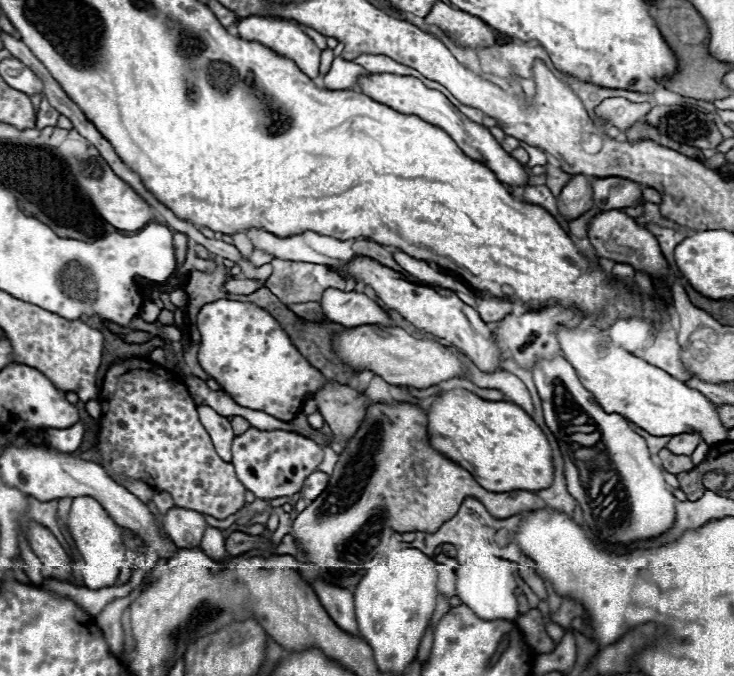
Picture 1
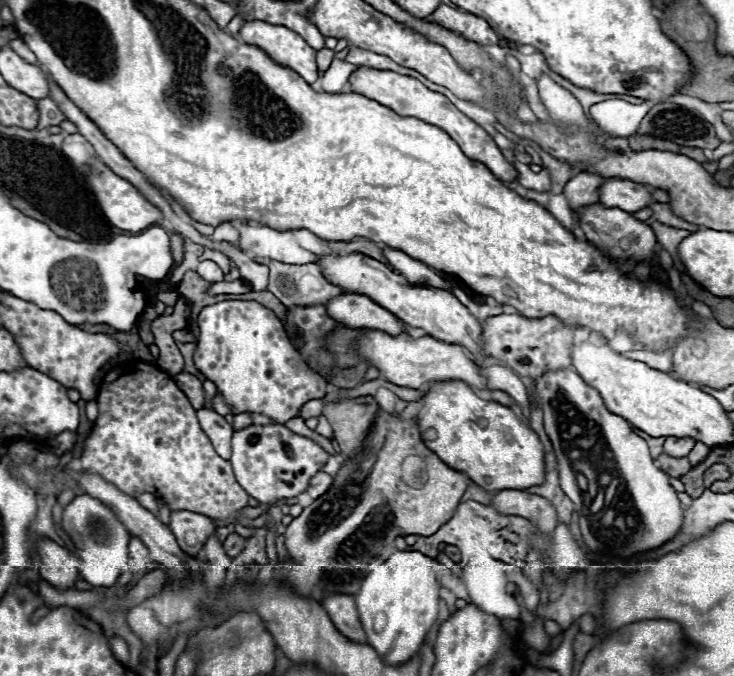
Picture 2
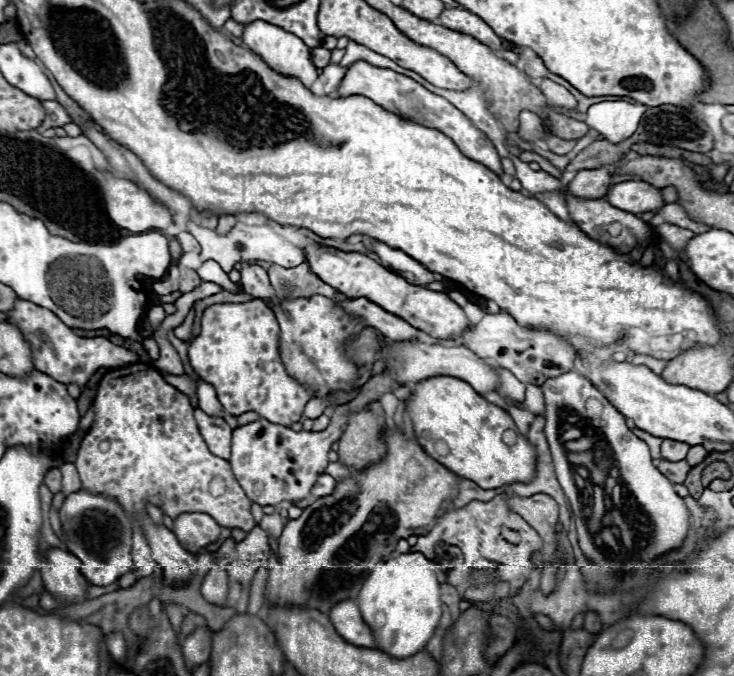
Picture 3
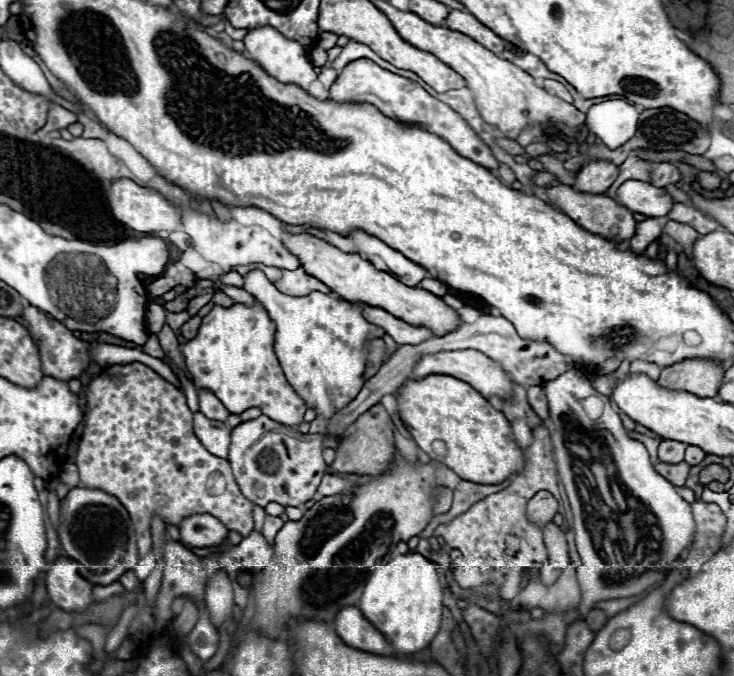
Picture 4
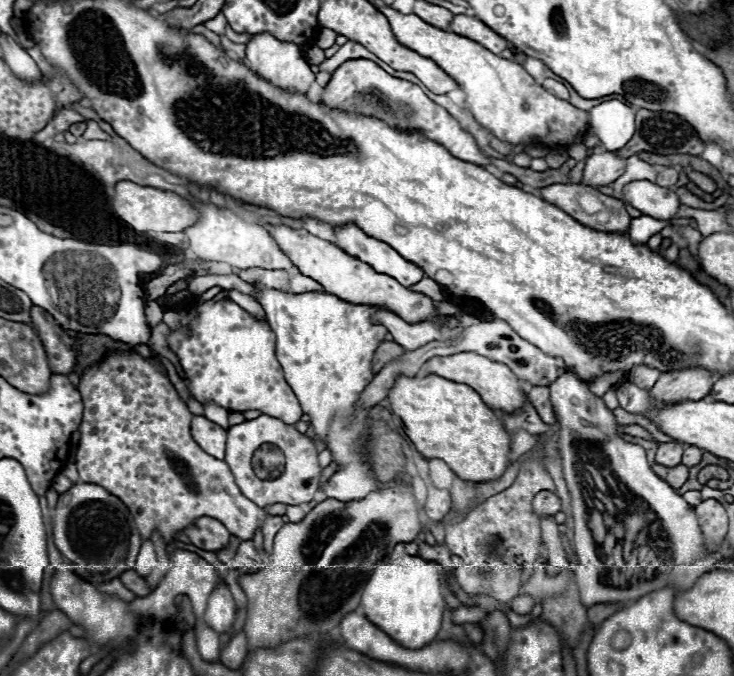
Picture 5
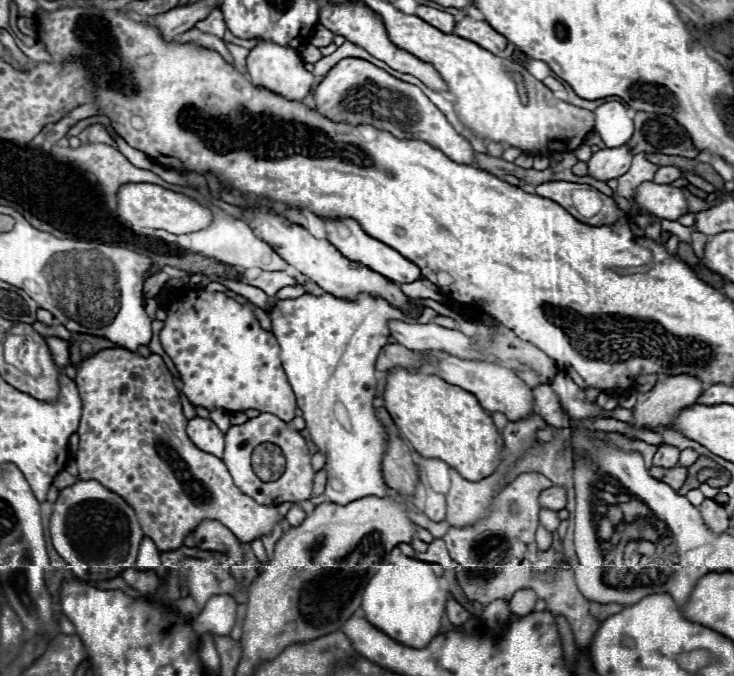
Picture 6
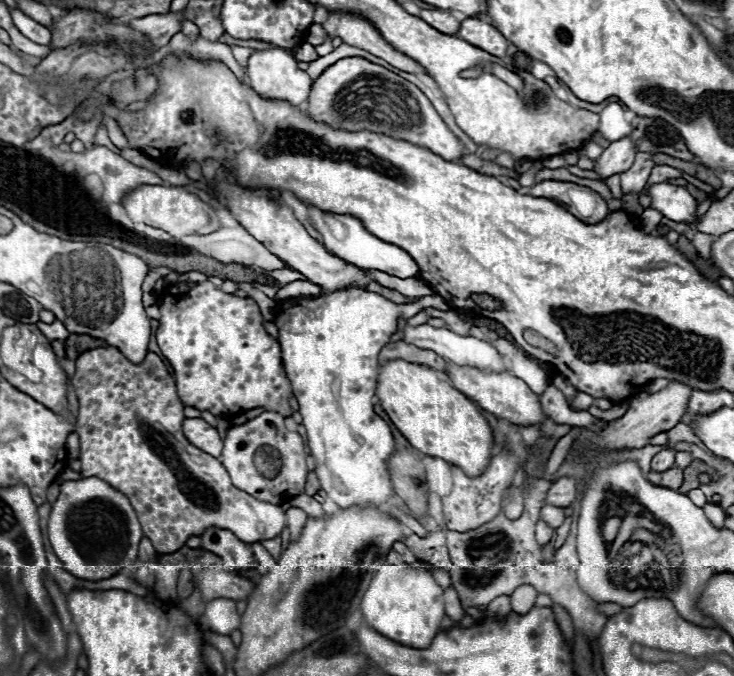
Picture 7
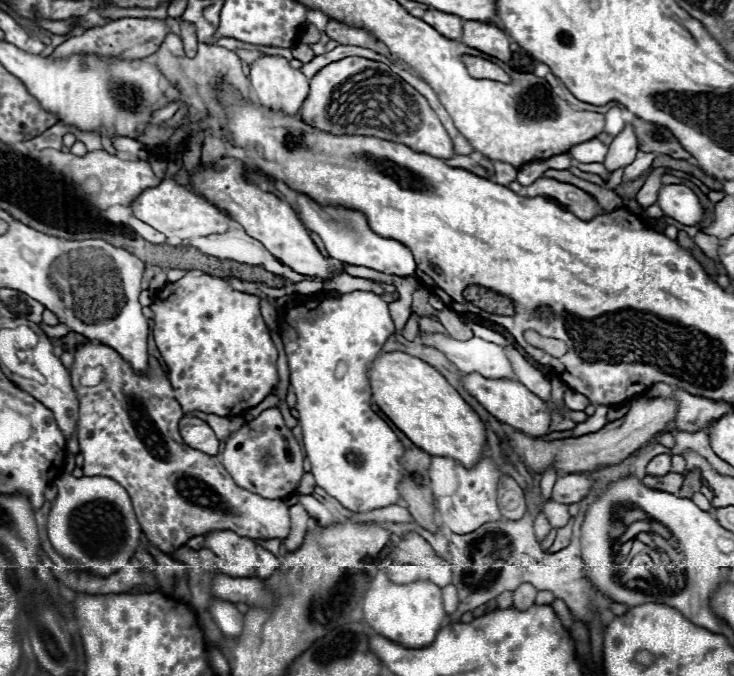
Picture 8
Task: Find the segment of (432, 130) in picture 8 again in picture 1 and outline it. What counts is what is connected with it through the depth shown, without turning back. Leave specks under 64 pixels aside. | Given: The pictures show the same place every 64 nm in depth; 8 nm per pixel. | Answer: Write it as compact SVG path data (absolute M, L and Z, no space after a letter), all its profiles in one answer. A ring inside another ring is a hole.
M368 74L358 80L358 90L380 104L394 108L400 114L414 114L414 116L442 128L464 150L466 156L486 164L498 176L500 182L510 184L510 186L526 186L526 172L524 172L522 164L504 152L504 148L496 142L496 138L488 132L488 128L466 118L442 92L426 88L418 78L398 76L398 74Z

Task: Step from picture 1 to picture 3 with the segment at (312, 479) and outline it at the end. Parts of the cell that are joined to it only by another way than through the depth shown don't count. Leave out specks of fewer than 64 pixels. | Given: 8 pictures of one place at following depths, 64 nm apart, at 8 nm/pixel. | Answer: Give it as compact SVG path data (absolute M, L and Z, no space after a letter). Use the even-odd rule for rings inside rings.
M324 473L318 477L318 484L314 486L314 490L312 490L312 496L316 496L316 498L322 498L322 496L326 496L326 494L332 494L334 490L336 490L336 480L330 475Z

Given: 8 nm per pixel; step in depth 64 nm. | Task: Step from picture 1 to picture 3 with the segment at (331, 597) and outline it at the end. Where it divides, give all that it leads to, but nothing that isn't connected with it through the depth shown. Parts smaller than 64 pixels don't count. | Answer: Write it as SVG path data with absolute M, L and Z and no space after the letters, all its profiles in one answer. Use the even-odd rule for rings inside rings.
M354 600L338 602L334 606L334 610L330 610L330 620L332 620L336 632L348 644L362 646L362 648L378 648L378 644L376 644L376 640L372 636L372 630L362 620L362 614L360 614Z

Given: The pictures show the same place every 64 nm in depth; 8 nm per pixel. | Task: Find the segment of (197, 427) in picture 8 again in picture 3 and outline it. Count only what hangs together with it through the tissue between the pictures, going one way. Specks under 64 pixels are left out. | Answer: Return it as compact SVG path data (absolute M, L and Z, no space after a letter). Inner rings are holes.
M196 408L194 412L198 430L202 434L202 438L206 440L208 448L212 454L228 460L230 458L230 436L232 436L232 428L222 420L222 418L214 418L204 414L200 408Z

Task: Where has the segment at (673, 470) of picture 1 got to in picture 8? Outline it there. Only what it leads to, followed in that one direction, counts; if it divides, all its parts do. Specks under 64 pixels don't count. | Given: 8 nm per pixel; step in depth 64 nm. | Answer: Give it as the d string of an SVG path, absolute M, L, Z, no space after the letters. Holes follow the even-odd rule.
M668 472L666 476L646 476L642 480L644 486L652 488L652 490L662 490L662 492L672 492L676 494L680 488L682 488L682 480L684 476L682 474L676 474L676 472Z

